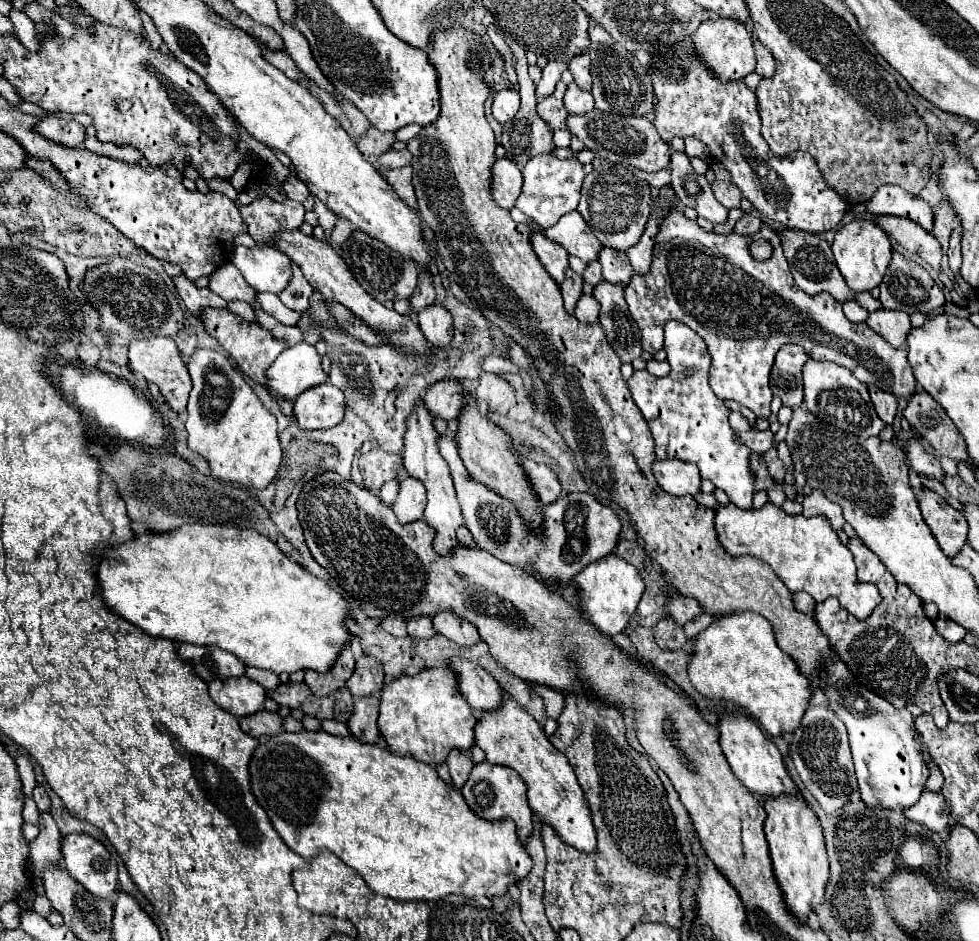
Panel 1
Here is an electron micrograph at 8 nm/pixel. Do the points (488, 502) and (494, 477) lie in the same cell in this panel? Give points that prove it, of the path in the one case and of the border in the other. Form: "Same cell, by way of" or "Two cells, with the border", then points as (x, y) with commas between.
Two cells, with the border (460, 458), (472, 480), (481, 482), (489, 489), (492, 489), (492, 492), (497, 492), (501, 497), (514, 501), (524, 520)

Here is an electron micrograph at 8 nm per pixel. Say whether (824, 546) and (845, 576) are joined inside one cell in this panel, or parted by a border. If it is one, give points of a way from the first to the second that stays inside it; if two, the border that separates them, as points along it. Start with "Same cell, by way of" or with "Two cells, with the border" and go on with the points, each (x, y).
Same cell, by way of (838, 576)

